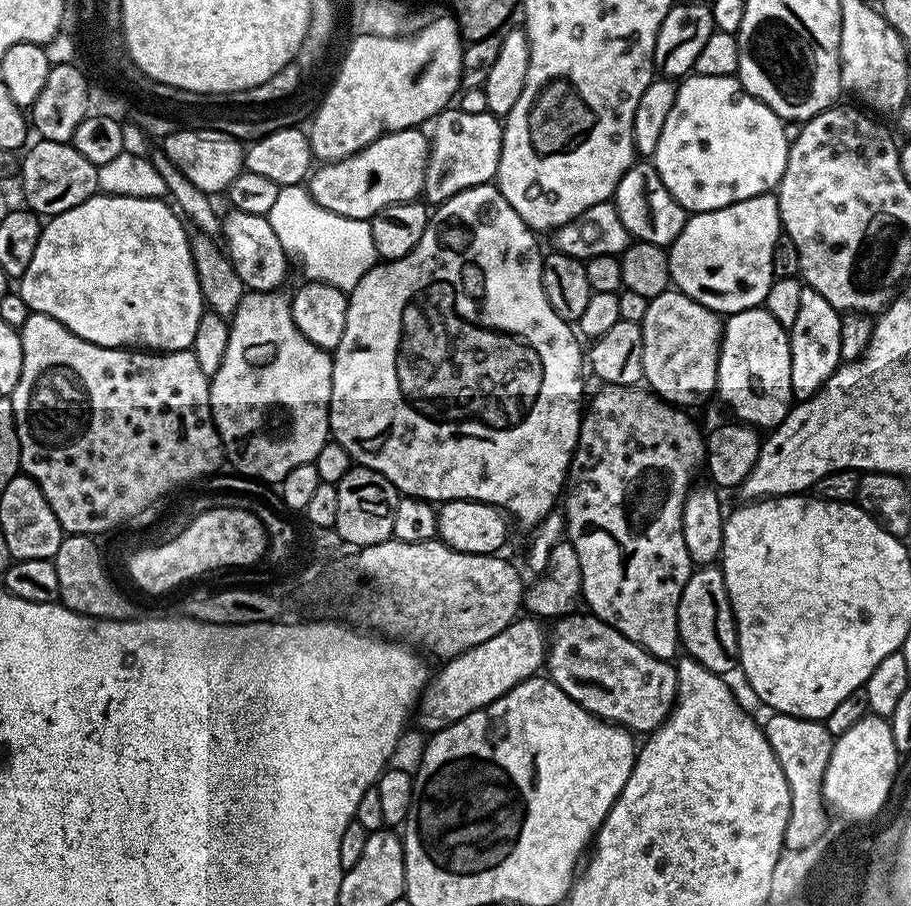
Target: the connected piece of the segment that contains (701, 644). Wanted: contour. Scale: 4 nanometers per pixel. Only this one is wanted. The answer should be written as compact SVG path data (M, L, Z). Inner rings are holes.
M697 567L686 582L682 598L678 602L678 634L680 648L702 666L706 666L706 670L717 674L728 674L731 668L737 667L740 651L736 619L724 585L724 571L720 567Z

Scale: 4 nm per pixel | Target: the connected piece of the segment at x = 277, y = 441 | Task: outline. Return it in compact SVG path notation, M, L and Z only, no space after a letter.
M245 291L238 310L230 317L226 354L222 364L210 377L208 393L212 421L220 432L227 463L233 464L244 476L265 480L275 485L284 480L294 466L313 463L318 450L329 443L328 403L332 385L332 357L329 349L314 346L294 326L292 306L283 291Z

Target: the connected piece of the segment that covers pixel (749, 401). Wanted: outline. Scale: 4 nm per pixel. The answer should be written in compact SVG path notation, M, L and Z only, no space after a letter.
M762 306L733 312L723 321L720 338L720 357L716 367L715 395L733 412L737 421L757 430L771 430L786 418L794 403L790 386L790 342L789 329L782 325Z

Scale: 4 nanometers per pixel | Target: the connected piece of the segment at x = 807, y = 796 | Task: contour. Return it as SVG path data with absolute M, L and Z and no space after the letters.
M777 712L769 715L768 721L763 721L762 727L774 754L778 758L778 766L782 766L782 774L786 774L786 786L790 786L790 822L786 822L786 834L784 835L784 847L790 851L805 850L814 847L819 839L826 836L824 827L830 821L830 813L824 803L822 794L822 782L826 774L826 766L830 762L833 737L828 732L827 723L806 718L794 718L790 714Z

